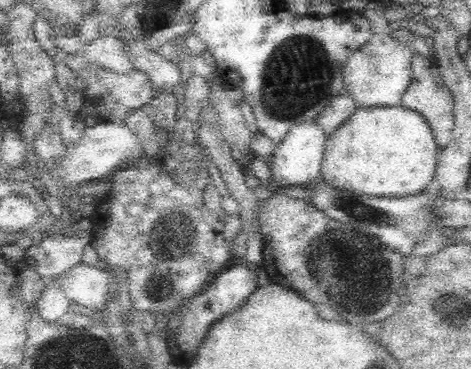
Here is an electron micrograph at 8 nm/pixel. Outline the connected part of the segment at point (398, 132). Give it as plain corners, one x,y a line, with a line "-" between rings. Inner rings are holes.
401,105
357,108
334,132
327,134
318,180
355,194
401,197
423,191
435,175
438,145
426,120

